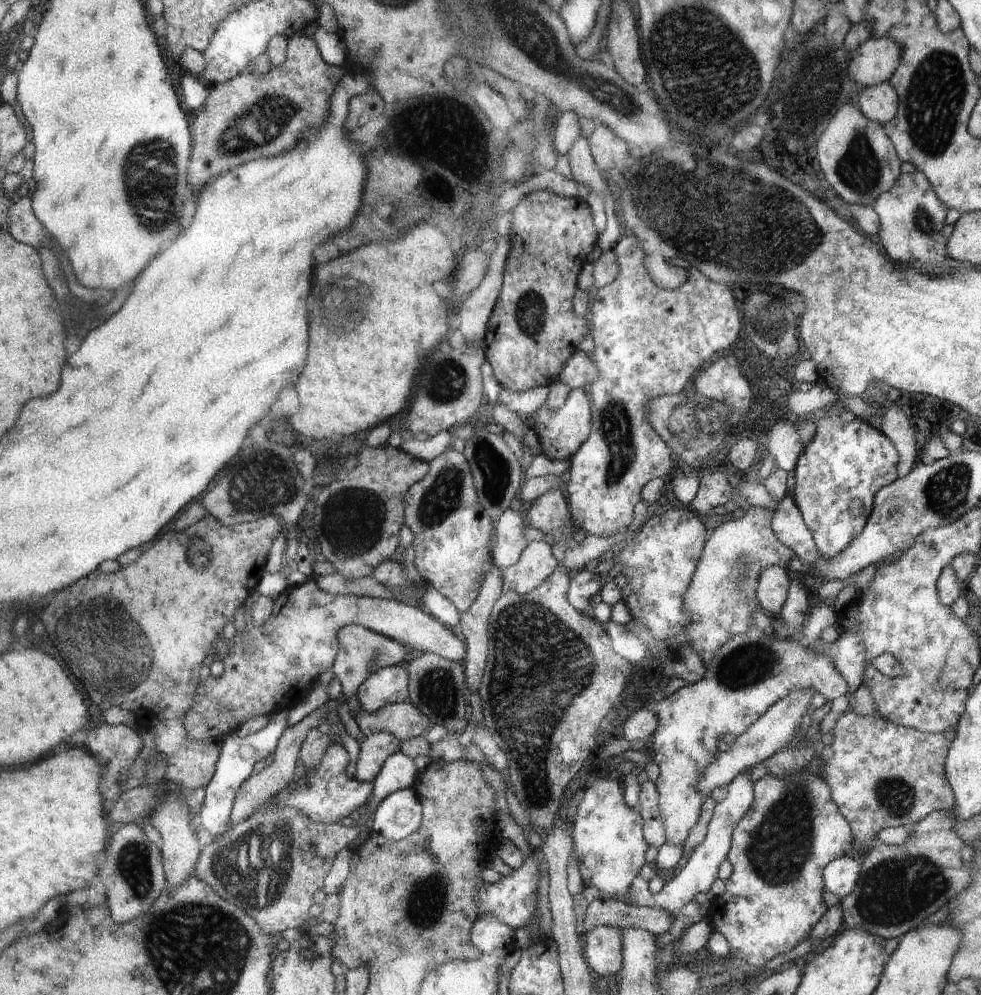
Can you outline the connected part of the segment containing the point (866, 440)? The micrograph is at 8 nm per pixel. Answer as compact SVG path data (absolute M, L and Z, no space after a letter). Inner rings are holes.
M825 414L816 423L816 432L812 440L803 445L801 455L796 461L793 471L795 487L792 500L805 527L811 532L816 550L823 557L833 557L843 551L851 540L863 529L872 508L874 495L897 478L897 452L891 442L861 419L854 419L849 424L841 426L837 416Z

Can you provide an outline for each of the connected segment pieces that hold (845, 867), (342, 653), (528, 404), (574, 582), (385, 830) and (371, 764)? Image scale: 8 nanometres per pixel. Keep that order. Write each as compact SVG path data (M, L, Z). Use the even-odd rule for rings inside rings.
M852 852L829 862L822 871L823 891L844 898L853 891L859 873L859 858Z
M356 624L343 626L337 632L337 638L339 638L340 649L332 672L342 686L343 697L351 715L355 718L362 710L358 699L358 688L375 672L383 668L406 664L409 660L408 647L366 626Z
M501 387L499 400L495 405L502 405L507 410L515 412L520 417L533 415L548 401L550 388L534 388L529 392L517 392L510 388Z
M577 571L570 582L570 603L583 614L590 614L592 598L601 592L601 575L595 572Z
M414 787L399 790L382 800L373 816L372 828L388 839L405 840L421 830L424 806Z
M379 731L363 738L359 743L356 778L363 782L374 782L388 758L401 751L401 743L394 734Z

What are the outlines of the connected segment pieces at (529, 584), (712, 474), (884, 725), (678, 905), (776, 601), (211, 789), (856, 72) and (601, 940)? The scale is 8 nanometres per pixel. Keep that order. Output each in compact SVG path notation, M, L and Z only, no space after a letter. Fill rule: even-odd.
M533 541L523 550L517 564L504 569L502 591L525 596L547 582L559 565L551 545L545 541Z
M719 468L701 470L699 480L699 493L695 501L688 506L704 518L709 518L713 513L712 508L722 506L732 498L732 490L728 483L729 476Z
M859 708L847 710L837 719L834 723L834 730L828 731L825 739L819 744L817 749L817 755L823 759L825 766L823 766L823 781L829 786L831 790L831 801L835 804L838 812L845 818L847 825L849 826L852 838L853 838L853 851L855 850L868 850L875 840L875 834L881 828L887 827L908 827L915 822L921 821L925 816L928 816L932 811L951 811L954 807L954 799L952 798L952 791L948 786L948 783L944 778L943 762L946 756L946 751L949 749L951 742L954 738L954 727L941 733L923 733L917 730L912 730L906 727L893 725L891 722L882 720L877 714L861 714Z
M741 772L724 788L726 797L723 798L722 802L715 804L714 814L711 814L710 825L707 826L706 838L703 838L693 848L685 867L675 878L666 884L664 890L659 895L653 895L650 892L650 882L644 881L643 876L638 874L632 883L632 892L627 898L630 902L627 904L633 904L633 906L636 905L637 907L662 909L675 918L687 902L694 900L697 894L710 890L711 884L718 878L716 875L720 864L729 854L734 827L742 821L742 818L747 814L747 810L754 803L753 783L749 779L749 775L743 775Z
M766 565L758 575L754 591L757 604L768 616L776 618L785 601L788 579L783 567Z
M284 709L273 713L264 729L242 738L236 733L226 738L214 777L206 786L206 795L199 811L201 828L206 829L217 838L223 836L230 829L235 799L239 794L240 786L243 786L251 778L253 768L259 760L264 761L267 756L275 754L278 742L281 741L281 736L285 734L289 726L289 712Z
M869 38L852 55L848 74L862 88L886 82L899 66L899 56L901 48L894 40Z
M599 926L583 936L583 952L597 979L617 979L624 970L622 930Z

